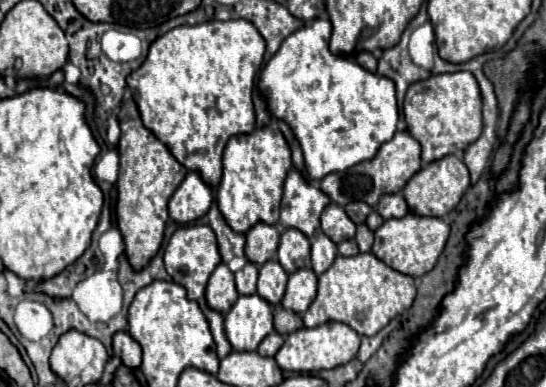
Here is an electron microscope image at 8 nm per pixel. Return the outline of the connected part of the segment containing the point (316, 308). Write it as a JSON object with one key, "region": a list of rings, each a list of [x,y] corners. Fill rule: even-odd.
{"region":[[[374,254],[358,256],[338,256],[334,264],[318,278],[318,296],[304,314],[304,326],[316,328],[330,320],[344,322],[360,336],[374,336],[380,332],[394,316],[402,314],[412,306],[416,298],[416,286],[412,276],[400,274],[386,266]]]}

